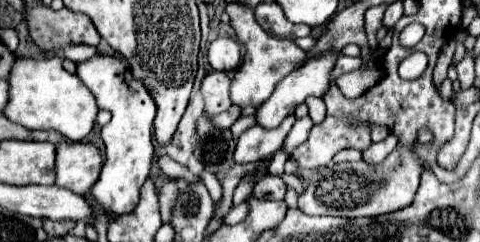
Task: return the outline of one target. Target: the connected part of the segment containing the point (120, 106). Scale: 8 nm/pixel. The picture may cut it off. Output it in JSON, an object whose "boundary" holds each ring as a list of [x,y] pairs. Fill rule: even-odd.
{"boundary":[[[96,54],[84,62],[76,64],[76,74],[92,90],[98,106],[110,110],[112,120],[102,128],[102,140],[106,146],[106,164],[102,174],[92,188],[92,196],[104,210],[112,216],[128,214],[138,204],[138,194],[148,178],[154,146],[152,146],[152,122],[156,116],[156,104],[142,80],[138,80],[124,60],[110,54]]]}

